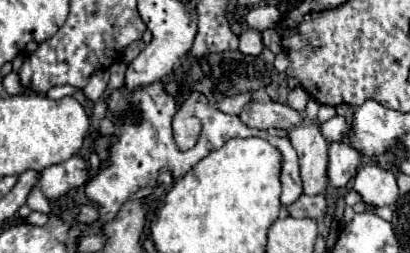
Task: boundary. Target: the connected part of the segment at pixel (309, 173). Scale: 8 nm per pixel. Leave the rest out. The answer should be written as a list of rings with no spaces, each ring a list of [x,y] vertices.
[[[321,107],[317,121],[305,127],[295,127],[289,131],[289,141],[293,143],[299,163],[301,163],[301,179],[305,195],[327,193],[327,139],[319,133],[319,125],[335,117],[335,109]]]

